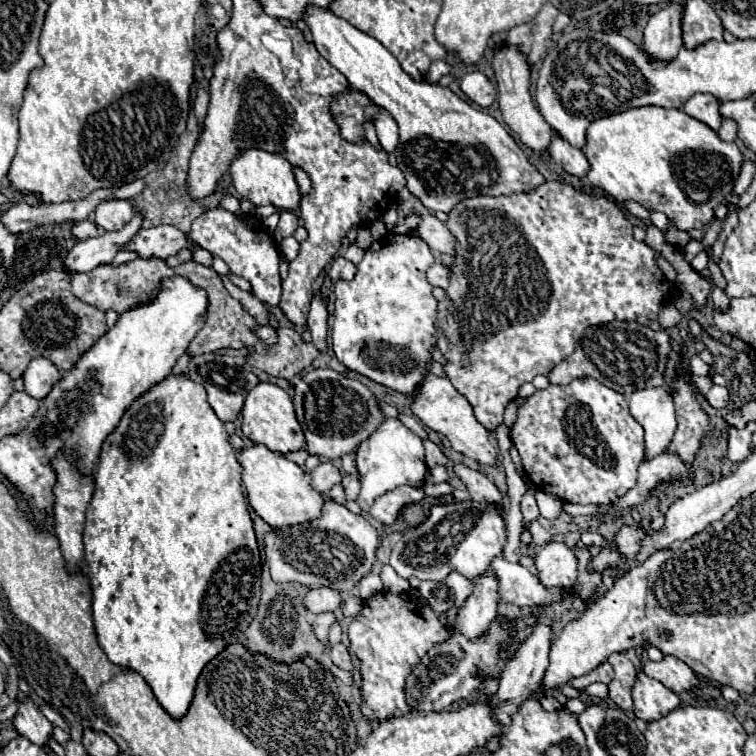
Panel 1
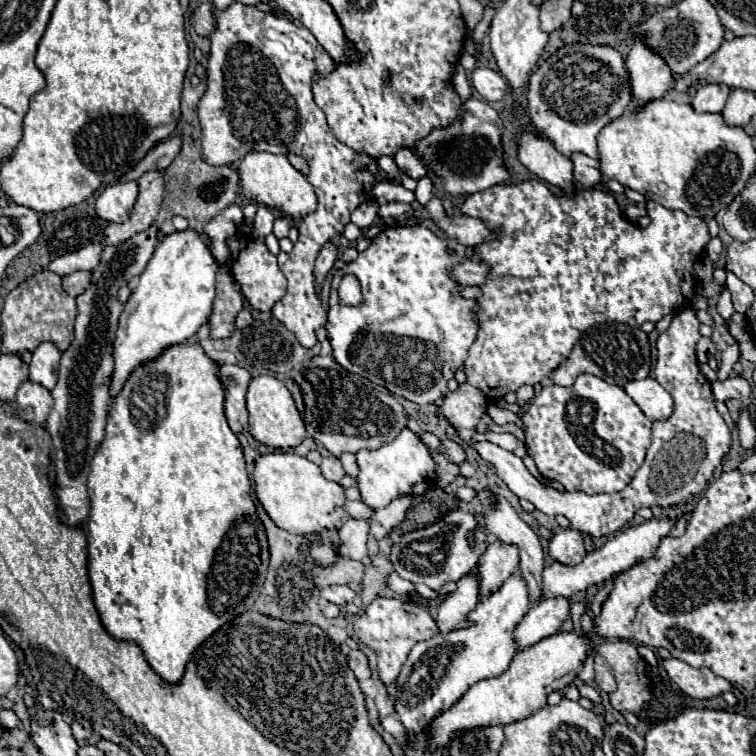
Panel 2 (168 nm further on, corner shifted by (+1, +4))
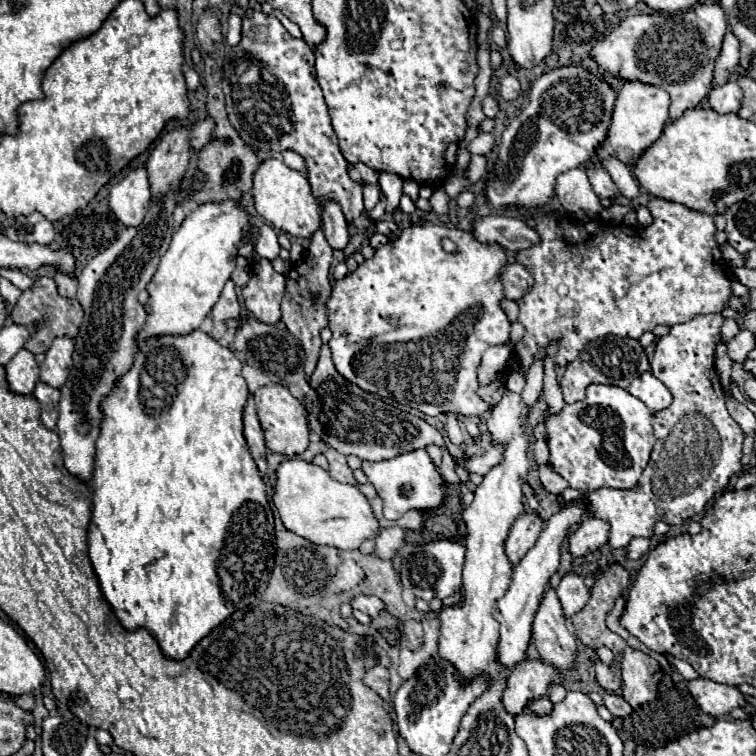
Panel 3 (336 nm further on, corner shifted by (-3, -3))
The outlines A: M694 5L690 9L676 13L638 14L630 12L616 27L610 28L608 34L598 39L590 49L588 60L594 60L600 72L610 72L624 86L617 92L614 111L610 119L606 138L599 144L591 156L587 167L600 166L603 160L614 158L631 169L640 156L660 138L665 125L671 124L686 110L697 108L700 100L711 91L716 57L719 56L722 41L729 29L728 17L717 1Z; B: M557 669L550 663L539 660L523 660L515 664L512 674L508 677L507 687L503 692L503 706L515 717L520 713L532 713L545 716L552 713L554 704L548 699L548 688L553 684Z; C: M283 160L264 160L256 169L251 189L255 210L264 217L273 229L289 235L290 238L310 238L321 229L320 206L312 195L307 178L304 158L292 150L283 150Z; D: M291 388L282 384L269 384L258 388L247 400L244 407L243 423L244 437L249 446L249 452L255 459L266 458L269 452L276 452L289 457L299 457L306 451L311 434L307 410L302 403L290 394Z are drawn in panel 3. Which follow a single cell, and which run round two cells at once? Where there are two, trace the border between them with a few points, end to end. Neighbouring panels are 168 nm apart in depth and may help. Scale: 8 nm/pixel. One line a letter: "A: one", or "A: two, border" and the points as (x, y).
A: two, border (624, 83), (629, 80), (636, 80), (661, 87), (670, 98), (666, 124)
B: two, border (547, 695), (532, 699), (523, 708), (524, 712)
C: two, border (282, 161), (294, 169), (306, 175)
D: two, border (252, 396), (265, 445), (270, 451)

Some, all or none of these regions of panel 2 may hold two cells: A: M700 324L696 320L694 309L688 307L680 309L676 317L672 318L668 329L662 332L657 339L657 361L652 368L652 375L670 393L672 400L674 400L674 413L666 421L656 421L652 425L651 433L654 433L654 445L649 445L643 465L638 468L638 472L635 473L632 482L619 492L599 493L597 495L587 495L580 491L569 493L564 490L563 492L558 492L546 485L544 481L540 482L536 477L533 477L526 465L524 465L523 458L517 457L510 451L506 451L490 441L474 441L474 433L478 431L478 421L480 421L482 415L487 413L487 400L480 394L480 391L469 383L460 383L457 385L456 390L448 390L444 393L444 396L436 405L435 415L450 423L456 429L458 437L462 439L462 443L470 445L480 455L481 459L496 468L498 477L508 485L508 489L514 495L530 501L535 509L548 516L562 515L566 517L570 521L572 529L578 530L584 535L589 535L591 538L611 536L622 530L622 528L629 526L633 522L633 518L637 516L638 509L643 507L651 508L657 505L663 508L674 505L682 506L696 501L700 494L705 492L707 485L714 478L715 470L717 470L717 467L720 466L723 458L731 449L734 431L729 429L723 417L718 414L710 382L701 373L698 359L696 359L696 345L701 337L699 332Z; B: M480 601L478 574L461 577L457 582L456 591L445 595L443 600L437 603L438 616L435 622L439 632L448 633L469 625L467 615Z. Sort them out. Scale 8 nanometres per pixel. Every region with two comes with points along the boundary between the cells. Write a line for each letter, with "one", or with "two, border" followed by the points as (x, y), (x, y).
A: one
B: one

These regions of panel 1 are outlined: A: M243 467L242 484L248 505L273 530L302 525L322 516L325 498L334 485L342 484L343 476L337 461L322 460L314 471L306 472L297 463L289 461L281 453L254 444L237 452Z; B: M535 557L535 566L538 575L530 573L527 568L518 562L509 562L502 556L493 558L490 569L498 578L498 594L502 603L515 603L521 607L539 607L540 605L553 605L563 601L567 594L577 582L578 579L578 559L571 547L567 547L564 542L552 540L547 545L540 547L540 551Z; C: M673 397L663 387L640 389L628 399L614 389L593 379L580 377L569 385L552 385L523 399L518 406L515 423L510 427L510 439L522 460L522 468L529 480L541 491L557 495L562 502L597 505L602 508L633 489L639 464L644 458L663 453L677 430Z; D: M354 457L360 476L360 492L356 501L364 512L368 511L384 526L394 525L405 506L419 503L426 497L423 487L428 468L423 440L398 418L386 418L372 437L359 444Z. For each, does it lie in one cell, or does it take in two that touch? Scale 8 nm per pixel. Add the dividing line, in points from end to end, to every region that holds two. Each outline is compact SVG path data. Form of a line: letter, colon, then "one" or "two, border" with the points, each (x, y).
A: two, border (310, 472), (311, 484), (325, 496)
B: two, border (538, 575), (538, 579), (544, 586), (554, 586), (566, 593)
C: two, border (627, 399), (630, 414), (643, 429), (645, 457)
D: two, border (422, 488), (410, 484), (401, 484), (381, 494), (372, 503), (368, 512)

